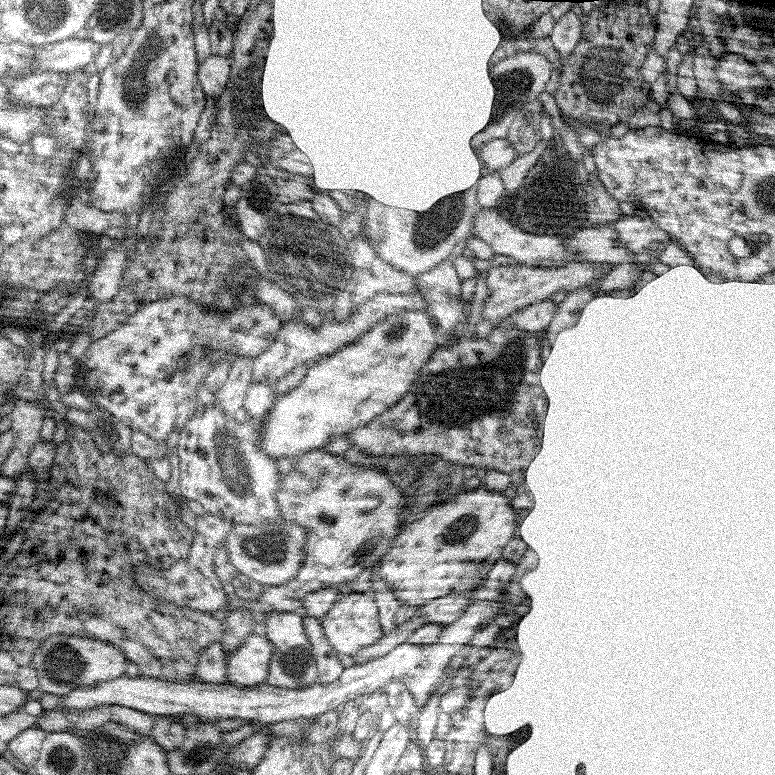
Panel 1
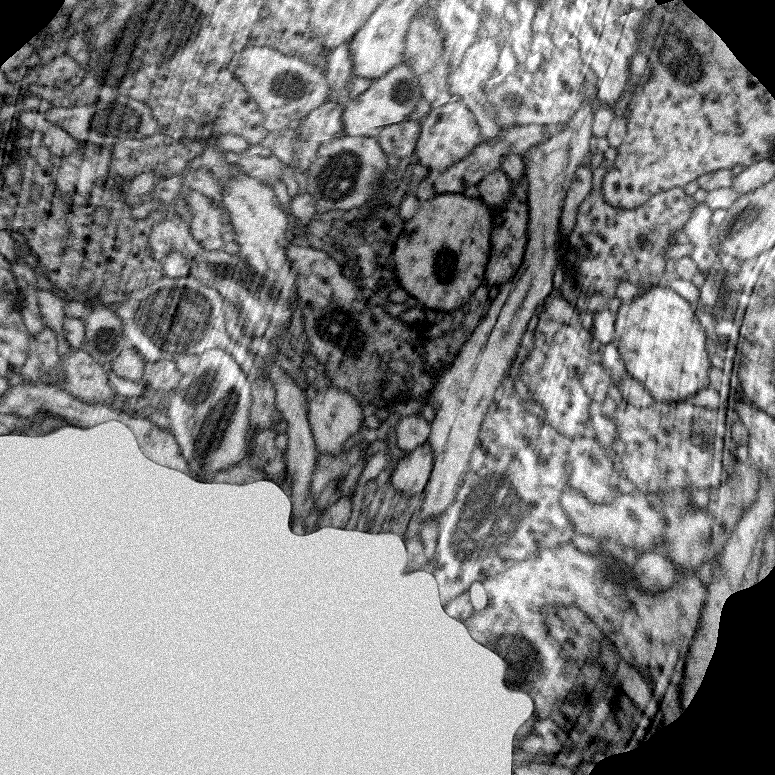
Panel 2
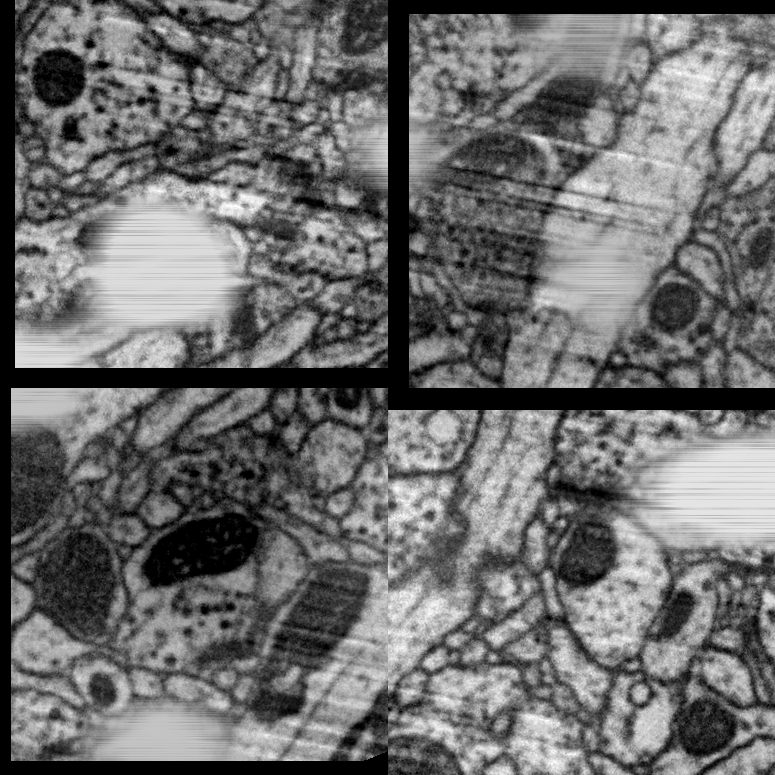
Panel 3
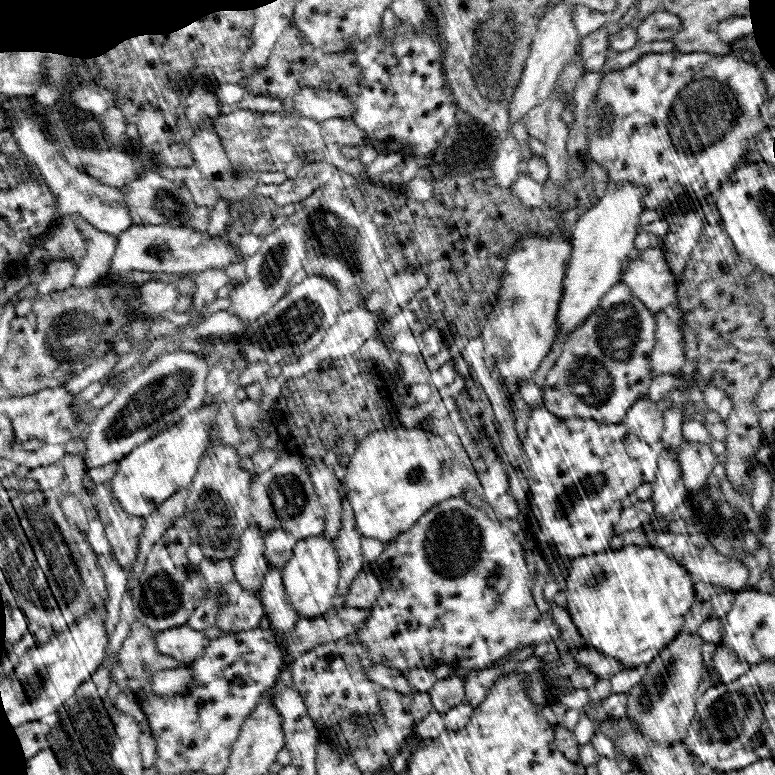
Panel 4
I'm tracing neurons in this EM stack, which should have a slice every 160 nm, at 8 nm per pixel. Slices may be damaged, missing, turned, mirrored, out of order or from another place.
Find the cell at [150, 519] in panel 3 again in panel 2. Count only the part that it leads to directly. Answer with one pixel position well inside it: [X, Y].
[377, 41]

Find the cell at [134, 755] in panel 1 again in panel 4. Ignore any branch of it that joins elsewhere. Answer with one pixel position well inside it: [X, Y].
[99, 747]

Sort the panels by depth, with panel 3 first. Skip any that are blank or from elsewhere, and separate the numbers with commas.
3, 4, 2, 1

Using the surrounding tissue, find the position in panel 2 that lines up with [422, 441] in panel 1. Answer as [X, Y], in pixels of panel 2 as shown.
[351, 284]

